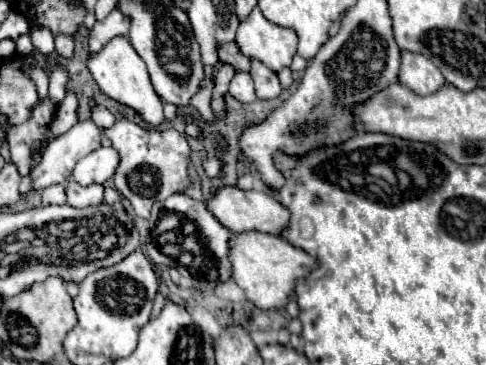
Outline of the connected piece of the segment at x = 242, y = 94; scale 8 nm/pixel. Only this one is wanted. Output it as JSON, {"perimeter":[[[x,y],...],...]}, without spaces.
{"perimeter":[[[236,72],[234,78],[230,80],[230,88],[228,92],[242,104],[254,102],[256,100],[256,92],[254,92],[254,82],[250,78],[248,72]]]}

